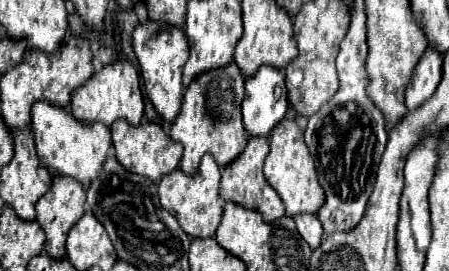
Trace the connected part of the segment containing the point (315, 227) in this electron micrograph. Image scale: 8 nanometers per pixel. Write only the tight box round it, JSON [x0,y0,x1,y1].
[295,213,323,249]

